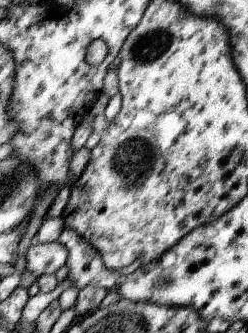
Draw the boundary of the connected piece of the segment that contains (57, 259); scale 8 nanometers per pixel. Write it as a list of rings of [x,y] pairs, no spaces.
[[[34,241],[25,253],[28,263],[26,269],[36,273],[37,279],[42,275],[55,274],[66,265],[68,258],[67,248],[59,241],[40,243]]]

